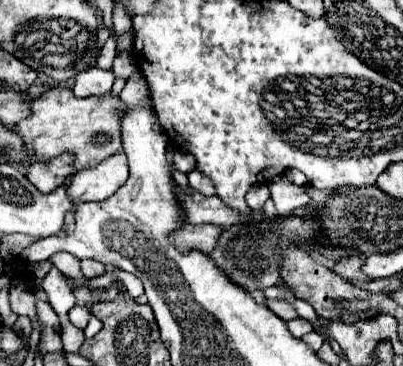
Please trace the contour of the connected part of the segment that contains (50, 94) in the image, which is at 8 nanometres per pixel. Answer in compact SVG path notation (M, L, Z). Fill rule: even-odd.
M52 86L40 96L30 100L30 116L16 124L18 136L24 140L28 156L34 162L48 162L62 154L74 156L74 168L94 168L104 158L122 150L120 142L120 116L124 108L118 98L108 96L90 96L76 98L68 86ZM114 108L120 108L120 114L114 114Z

